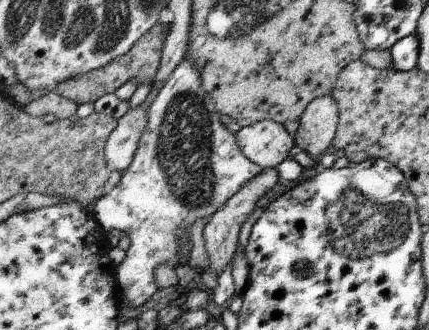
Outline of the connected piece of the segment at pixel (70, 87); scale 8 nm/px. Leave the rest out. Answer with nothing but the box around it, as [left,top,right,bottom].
[55,23,167,105]

